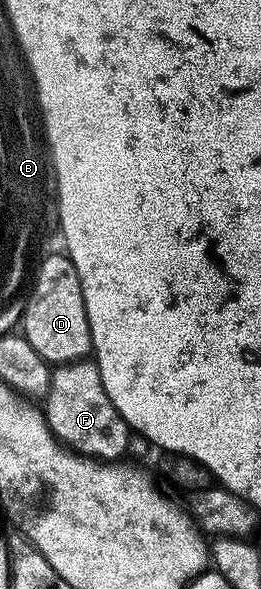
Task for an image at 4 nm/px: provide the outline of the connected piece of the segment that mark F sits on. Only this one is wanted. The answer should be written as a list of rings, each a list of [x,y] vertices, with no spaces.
[[[83,361],[55,366],[51,370],[47,389],[48,402],[42,405],[42,412],[61,445],[105,463],[123,458],[120,456],[128,449],[130,430],[122,415],[118,415],[114,403],[110,403],[110,395],[106,395],[102,387],[95,364]]]

